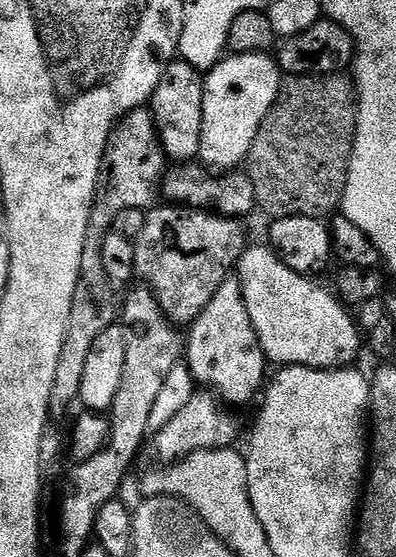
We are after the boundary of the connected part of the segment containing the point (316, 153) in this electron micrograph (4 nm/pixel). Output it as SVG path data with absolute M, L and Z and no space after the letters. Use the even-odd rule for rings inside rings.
M314 73L311 75L290 75L277 88L277 96L259 129L253 138L253 148L247 156L247 174L253 178L255 184L255 193L257 194L258 204L262 208L270 207L271 210L277 211L281 215L312 215L314 217L332 216L334 212L342 206L345 197L345 186L349 180L349 166L353 160L353 153L357 146L357 105L359 96L352 78L348 79L348 74L334 73L332 75L323 75Z

